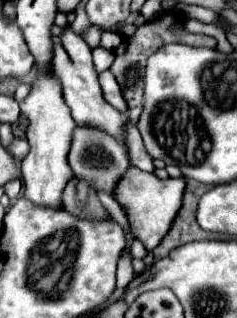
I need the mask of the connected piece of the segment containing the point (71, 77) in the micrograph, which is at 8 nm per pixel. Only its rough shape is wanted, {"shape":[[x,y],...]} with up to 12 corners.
{"shape":[[63,27],[49,69],[77,125],[125,141],[127,117],[105,105],[92,49]]}

